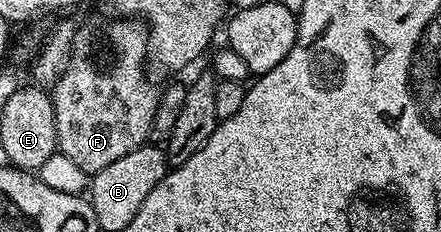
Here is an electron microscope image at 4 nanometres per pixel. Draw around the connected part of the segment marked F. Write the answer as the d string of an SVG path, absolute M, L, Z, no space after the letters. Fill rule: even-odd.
M114 18L101 32L94 28L87 36L75 35L72 55L62 76L52 85L52 99L56 114L56 138L58 152L66 155L82 172L93 174L104 170L116 158L124 158L132 150L147 143L150 126L158 105L159 89L146 81L148 64L148 32L143 21L138 18ZM106 43L110 56L94 56L94 48Z

